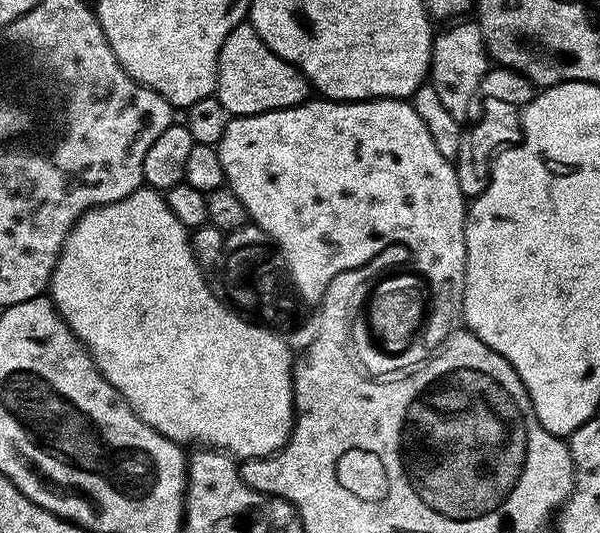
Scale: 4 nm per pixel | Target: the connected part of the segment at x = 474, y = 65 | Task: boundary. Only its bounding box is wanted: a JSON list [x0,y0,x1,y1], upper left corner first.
[430,17,490,124]

